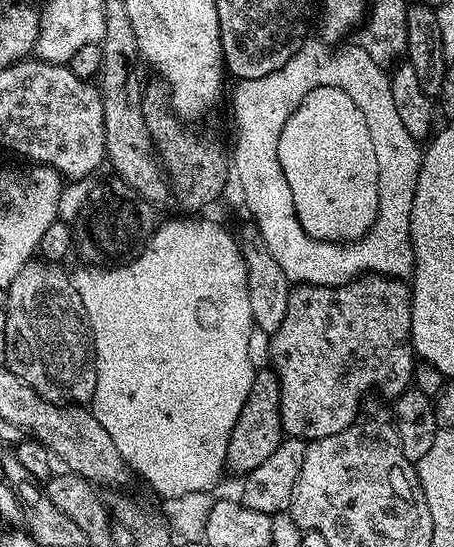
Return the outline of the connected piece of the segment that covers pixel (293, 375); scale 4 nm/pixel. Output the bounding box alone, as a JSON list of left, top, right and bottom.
[269,273,416,443]

